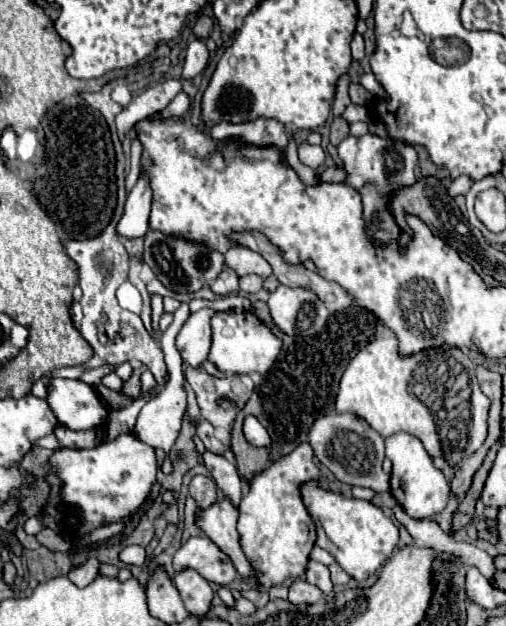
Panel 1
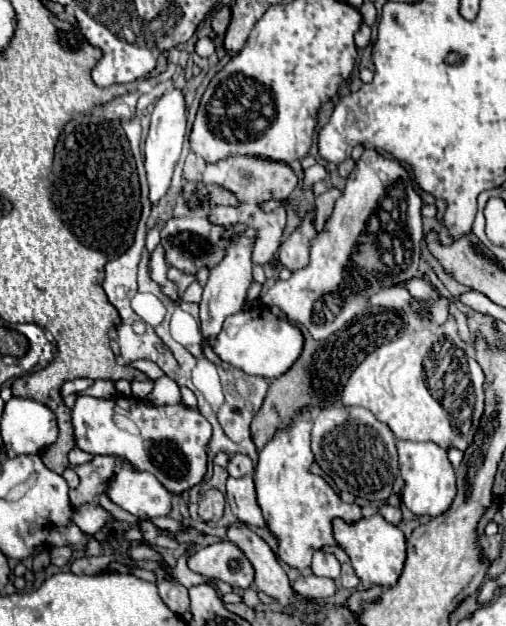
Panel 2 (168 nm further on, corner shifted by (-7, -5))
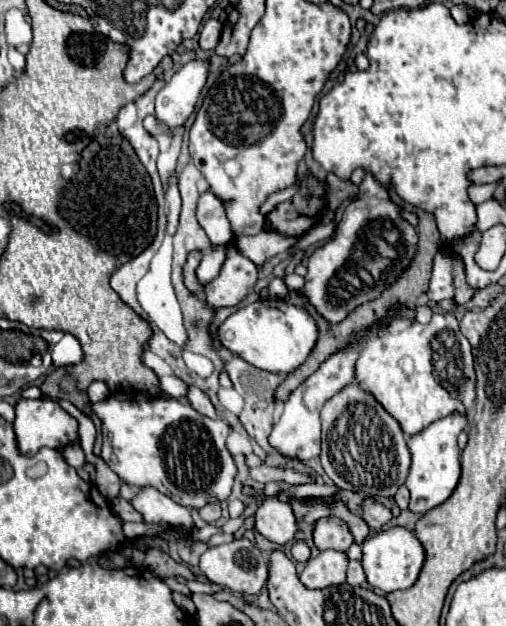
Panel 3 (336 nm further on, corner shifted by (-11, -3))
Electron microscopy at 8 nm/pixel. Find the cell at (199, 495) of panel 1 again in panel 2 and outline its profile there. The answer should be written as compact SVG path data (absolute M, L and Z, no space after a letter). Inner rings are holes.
M208 489L200 503L198 503L198 513L200 513L200 519L202 521L218 521L224 513L224 505L226 505L226 499L224 495L218 491L218 489Z

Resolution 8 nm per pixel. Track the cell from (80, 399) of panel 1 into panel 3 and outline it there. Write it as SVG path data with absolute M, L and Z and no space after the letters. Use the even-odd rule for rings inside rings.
M144 393L110 395L102 403L94 403L94 413L102 421L102 459L130 487L154 487L188 509L202 509L214 501L226 501L236 477L236 463L226 449L230 427L220 419L200 415L192 405L184 405L170 397L150 397Z

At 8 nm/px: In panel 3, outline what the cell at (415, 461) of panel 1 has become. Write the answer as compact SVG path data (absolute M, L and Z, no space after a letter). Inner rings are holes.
M456 411L444 419L434 421L432 425L408 439L408 449L412 453L412 467L406 479L406 487L410 491L410 511L424 515L426 511L444 503L456 489L460 479L460 449L456 439L466 425L466 415Z

